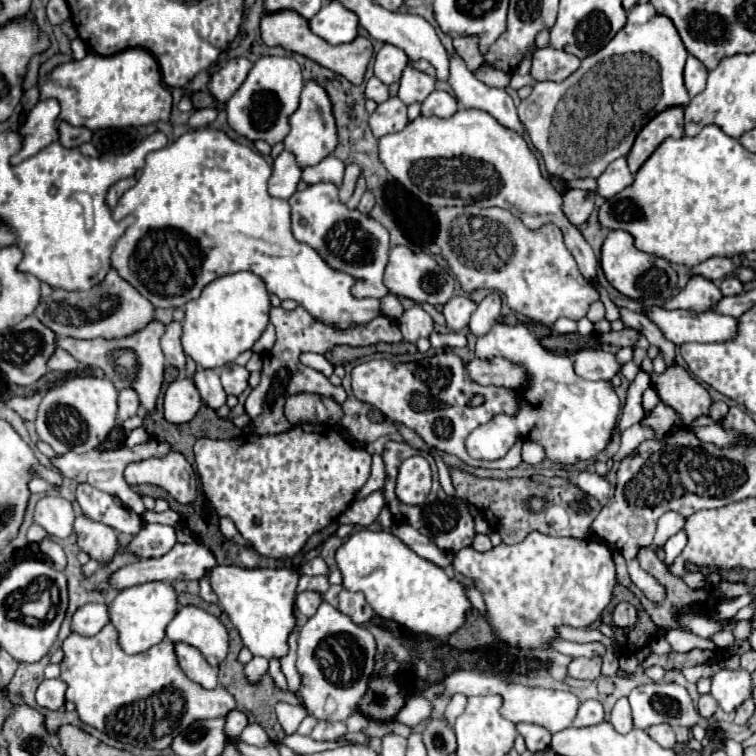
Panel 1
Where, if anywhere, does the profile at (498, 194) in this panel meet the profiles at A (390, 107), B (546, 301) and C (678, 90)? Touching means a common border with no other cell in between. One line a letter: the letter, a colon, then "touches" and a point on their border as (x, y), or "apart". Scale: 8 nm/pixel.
A: touches (395, 131)
B: touches (528, 227)
C: touches (536, 154)

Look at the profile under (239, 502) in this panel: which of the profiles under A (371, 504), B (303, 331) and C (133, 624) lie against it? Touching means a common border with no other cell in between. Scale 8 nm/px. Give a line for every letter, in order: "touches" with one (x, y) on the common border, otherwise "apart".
A: touches (345, 509)
B: touches (267, 434)
C: apart

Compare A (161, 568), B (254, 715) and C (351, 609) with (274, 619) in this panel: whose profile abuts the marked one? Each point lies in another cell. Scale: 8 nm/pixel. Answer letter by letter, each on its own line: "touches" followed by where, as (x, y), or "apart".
A: touches (209, 568)
B: touches (233, 625)
C: apart

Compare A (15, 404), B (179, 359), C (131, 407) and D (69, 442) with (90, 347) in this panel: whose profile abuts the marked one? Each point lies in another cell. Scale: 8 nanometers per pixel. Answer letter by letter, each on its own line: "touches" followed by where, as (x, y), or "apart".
A: apart
B: touches (160, 345)
C: touches (135, 392)
D: touches (111, 382)

